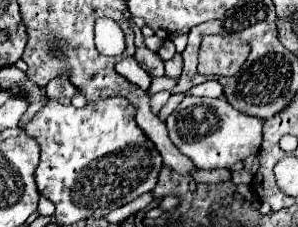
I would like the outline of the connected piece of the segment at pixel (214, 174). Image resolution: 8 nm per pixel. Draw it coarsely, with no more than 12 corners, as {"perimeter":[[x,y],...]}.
{"perimeter":[[196,169],[196,181],[222,183],[230,179],[228,169]]}

